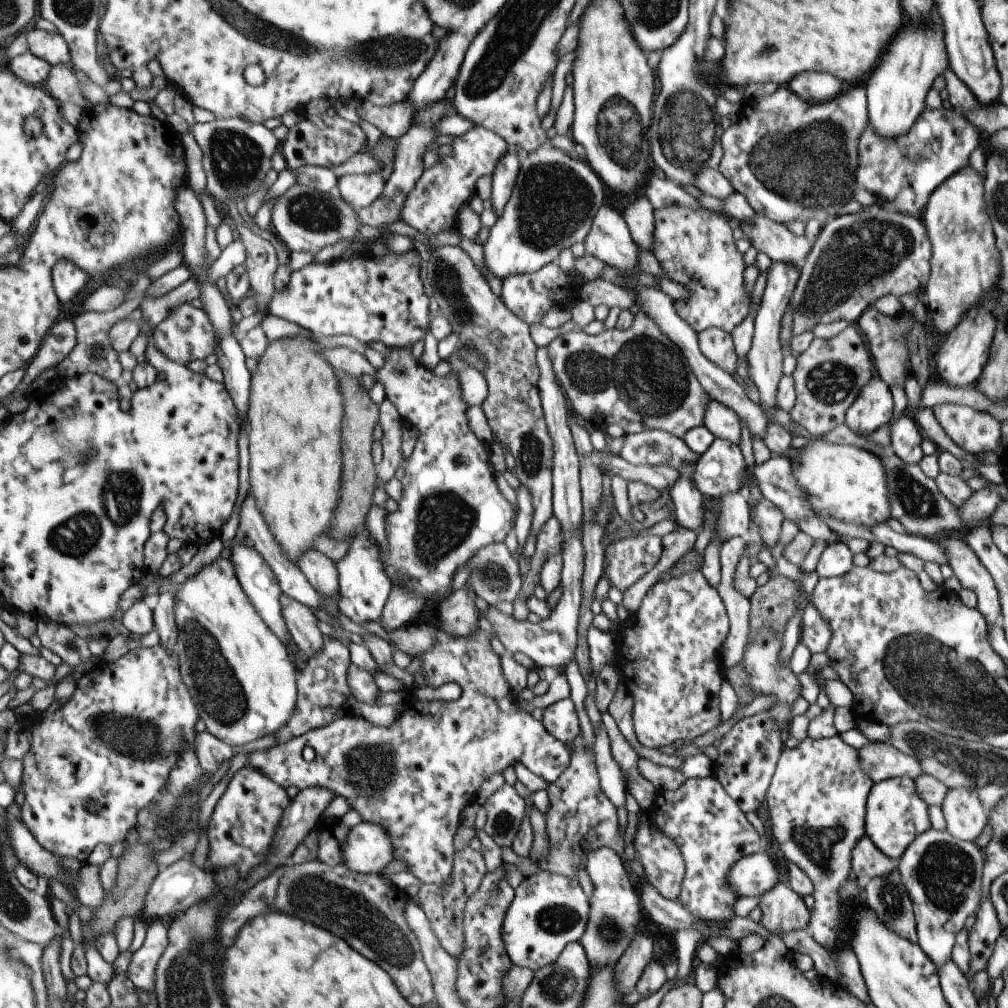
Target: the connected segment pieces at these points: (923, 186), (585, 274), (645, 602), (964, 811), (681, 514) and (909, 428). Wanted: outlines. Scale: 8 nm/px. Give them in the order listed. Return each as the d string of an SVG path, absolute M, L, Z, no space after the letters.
M924 109L906 133L894 139L882 139L869 122L863 127L857 139L857 166L854 172L856 186L874 194L876 202L881 206L902 215L920 217L928 196L941 182L955 171L968 164L969 153L977 147L979 130L955 109Z
M583 253L580 257L575 257L573 261L573 271L566 273L556 262L551 262L541 267L539 271L532 273L517 273L513 276L506 276L503 281L502 297L505 304L511 311L516 313L521 320L529 324L540 323L543 314L557 306L558 308L567 308L567 305L578 302L579 286L584 283L601 279L602 268L605 266L603 261L594 256Z
M700 571L686 572L668 581L656 581L653 583L653 586L649 588L645 596L641 599L638 609L632 614L631 618L619 624L618 627L619 634L621 634L621 645L617 654L619 658L623 660L619 675L632 700L632 727L637 742L641 746L664 751L665 749L669 749L675 740L693 740L693 738L697 738L697 736L707 732L707 730L713 730L713 728L721 723L719 720L717 693L719 692L719 684L721 684L721 681L724 679L724 672L720 660L720 648L728 633L728 616L726 615L723 603L721 603L721 599L719 599L716 588L712 587L706 581L706 578Z
M967 787L947 789L940 807L946 829L956 839L972 842L988 824L987 811Z
M694 464L680 469L678 479L668 493L674 507L676 523L684 529L698 533L703 522L703 496L690 481L693 469Z
M895 412L889 423L889 440L891 450L903 463L917 465L923 456L919 447L923 432L916 422L903 413Z

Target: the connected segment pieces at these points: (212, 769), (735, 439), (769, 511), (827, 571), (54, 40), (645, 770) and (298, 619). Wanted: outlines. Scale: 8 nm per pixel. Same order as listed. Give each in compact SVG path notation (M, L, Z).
M208 730L197 733L194 749L200 758L201 766L205 774L215 774L223 762L231 760L235 756L235 748L213 736Z
M709 399L705 405L702 425L714 438L728 440L737 445L739 442L739 419L734 410L727 408L723 403Z
M759 497L748 511L750 522L758 528L760 540L771 549L778 539L780 524L783 520L781 511L764 497Z
M833 538L821 551L813 571L819 579L844 575L852 567L852 556L846 544Z
M33 27L27 31L29 32L30 50L33 54L44 58L53 66L65 65L72 62L69 43L61 33L48 32Z
M638 757L636 762L639 774L652 784L655 792L672 791L685 782L686 776L677 769L658 766L643 757Z
M281 593L283 616L290 636L297 646L311 658L324 647L325 636L319 630L319 618L310 606Z

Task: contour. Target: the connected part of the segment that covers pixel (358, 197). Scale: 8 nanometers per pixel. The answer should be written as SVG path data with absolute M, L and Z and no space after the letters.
M380 172L374 175L343 175L337 178L340 195L357 211L370 207L384 191L386 182Z

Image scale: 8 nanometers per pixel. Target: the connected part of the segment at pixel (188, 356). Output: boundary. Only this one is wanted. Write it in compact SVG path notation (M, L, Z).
M191 301L174 308L170 315L158 325L153 327L152 335L157 341L157 346L173 361L187 365L191 360L205 360L207 356L215 353L216 328L208 317L208 312L203 308L195 308Z

